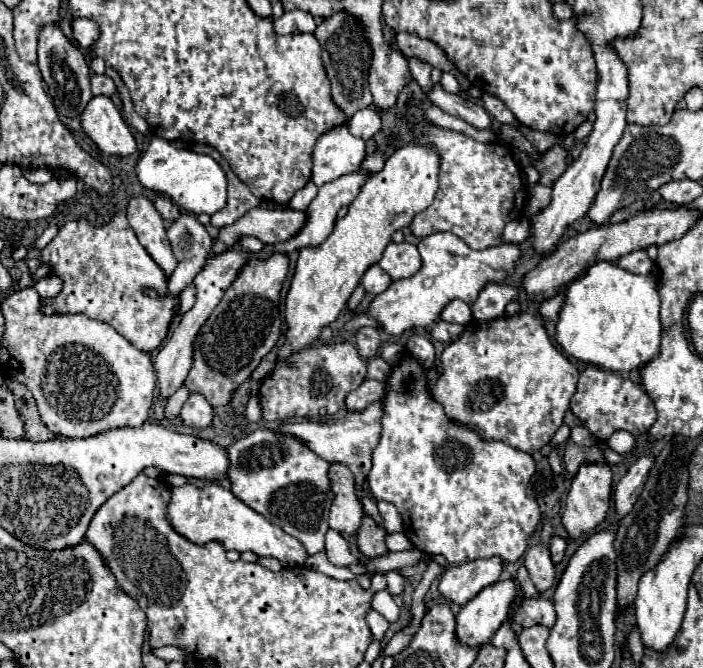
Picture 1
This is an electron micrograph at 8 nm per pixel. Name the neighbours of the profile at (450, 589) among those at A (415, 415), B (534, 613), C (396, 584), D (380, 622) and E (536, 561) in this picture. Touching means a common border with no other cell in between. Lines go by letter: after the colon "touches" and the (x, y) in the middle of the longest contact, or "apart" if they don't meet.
A: touches (480, 558)
B: apart
C: apart
D: apart
E: apart

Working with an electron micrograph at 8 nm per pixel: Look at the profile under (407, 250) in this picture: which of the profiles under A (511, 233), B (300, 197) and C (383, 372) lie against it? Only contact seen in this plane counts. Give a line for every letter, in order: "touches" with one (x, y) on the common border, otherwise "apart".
A: apart
B: apart
C: apart

